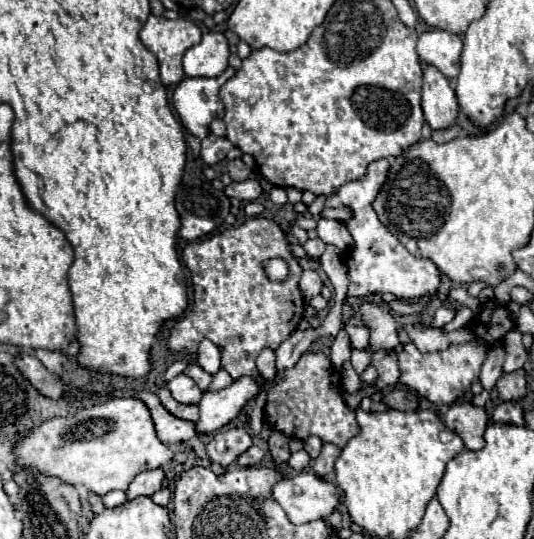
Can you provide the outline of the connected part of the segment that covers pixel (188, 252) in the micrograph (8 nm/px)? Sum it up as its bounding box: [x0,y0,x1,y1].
[168,217,304,379]

